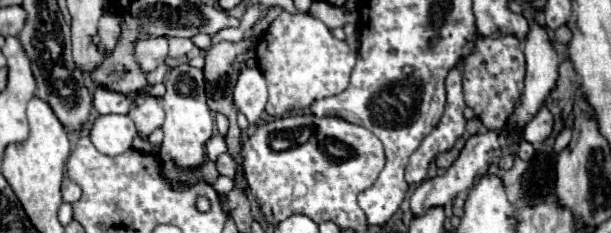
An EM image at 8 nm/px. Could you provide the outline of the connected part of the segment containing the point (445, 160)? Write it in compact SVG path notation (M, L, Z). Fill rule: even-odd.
M466 132L466 134L460 138L460 142L456 142L456 146L454 146L450 152L440 154L440 156L436 158L436 166L438 166L438 168L442 168L442 170L446 170L448 166L452 166L452 162L458 158L460 150L464 148L464 142L466 142L466 138L468 138L468 136L470 136L470 132Z

